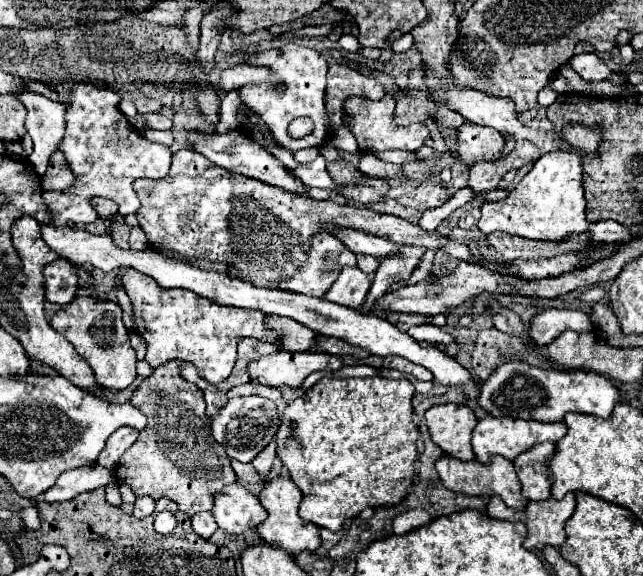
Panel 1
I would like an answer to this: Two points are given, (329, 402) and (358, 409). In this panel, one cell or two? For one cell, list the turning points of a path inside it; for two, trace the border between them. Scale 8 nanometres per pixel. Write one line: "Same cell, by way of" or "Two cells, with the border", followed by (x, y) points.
Same cell, by way of (343, 403)

